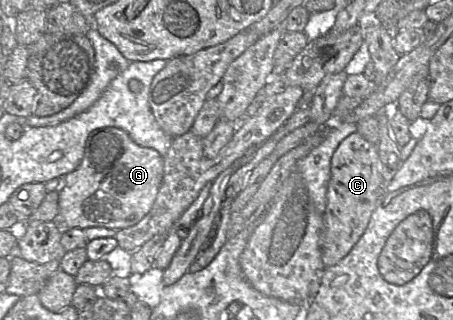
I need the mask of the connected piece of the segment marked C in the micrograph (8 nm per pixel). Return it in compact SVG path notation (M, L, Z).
M354 132L338 145L331 159L331 178L324 214L322 261L325 267L340 262L364 234L383 193L383 167L375 145Z

